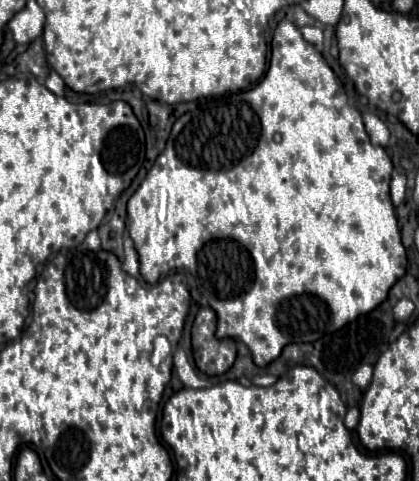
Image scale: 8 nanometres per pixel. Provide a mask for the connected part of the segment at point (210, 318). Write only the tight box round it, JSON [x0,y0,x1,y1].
[191,307,235,375]

